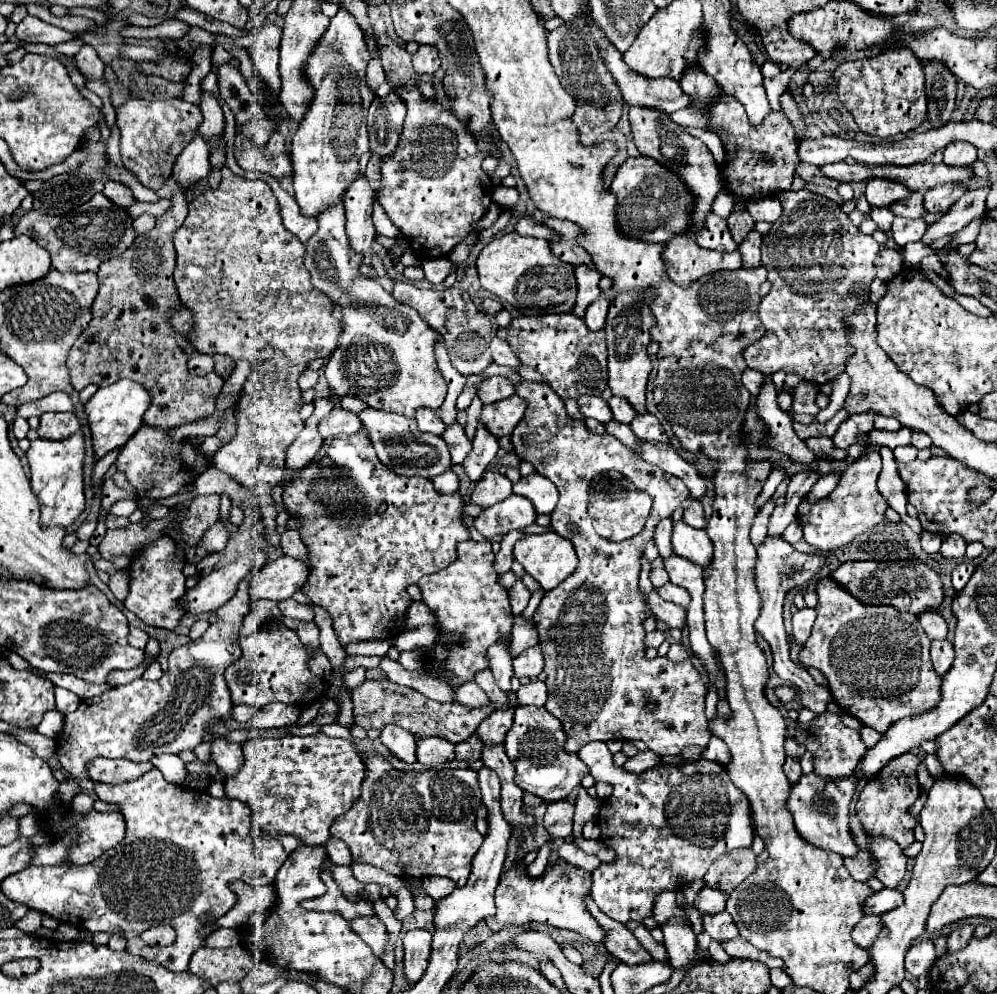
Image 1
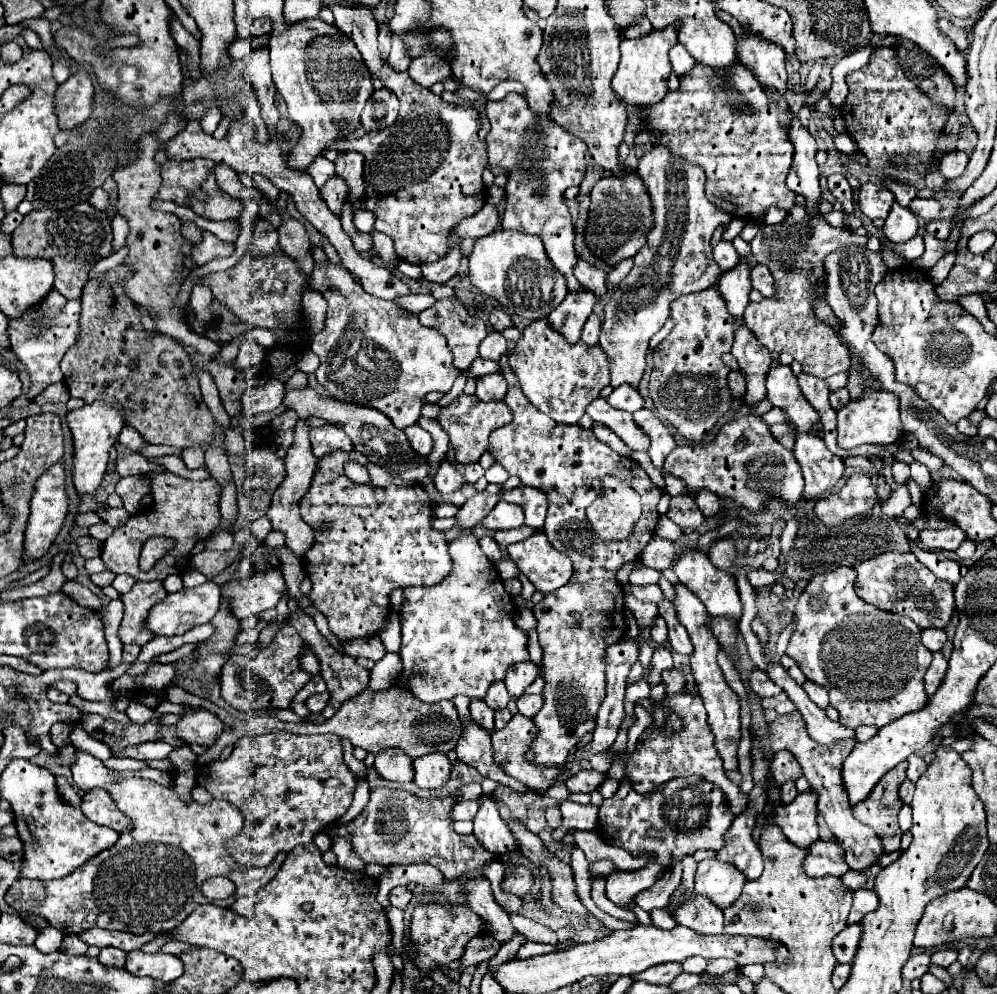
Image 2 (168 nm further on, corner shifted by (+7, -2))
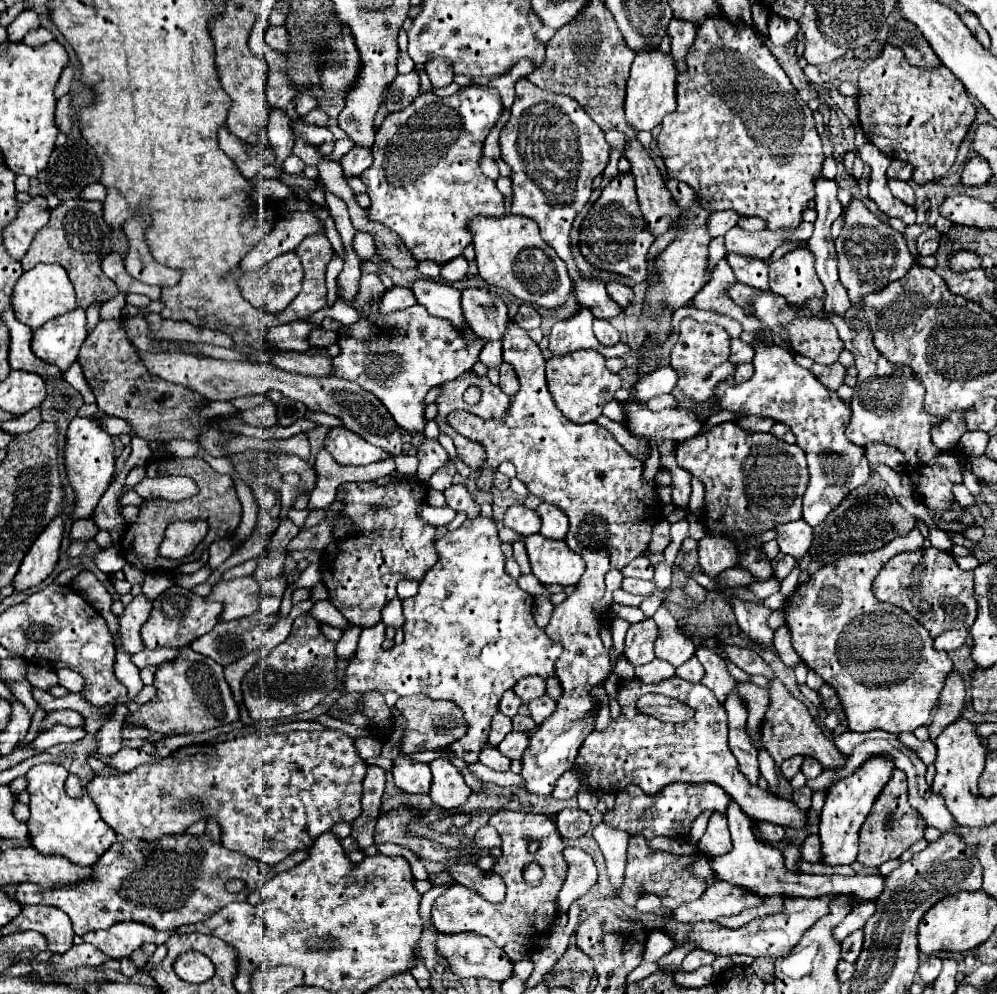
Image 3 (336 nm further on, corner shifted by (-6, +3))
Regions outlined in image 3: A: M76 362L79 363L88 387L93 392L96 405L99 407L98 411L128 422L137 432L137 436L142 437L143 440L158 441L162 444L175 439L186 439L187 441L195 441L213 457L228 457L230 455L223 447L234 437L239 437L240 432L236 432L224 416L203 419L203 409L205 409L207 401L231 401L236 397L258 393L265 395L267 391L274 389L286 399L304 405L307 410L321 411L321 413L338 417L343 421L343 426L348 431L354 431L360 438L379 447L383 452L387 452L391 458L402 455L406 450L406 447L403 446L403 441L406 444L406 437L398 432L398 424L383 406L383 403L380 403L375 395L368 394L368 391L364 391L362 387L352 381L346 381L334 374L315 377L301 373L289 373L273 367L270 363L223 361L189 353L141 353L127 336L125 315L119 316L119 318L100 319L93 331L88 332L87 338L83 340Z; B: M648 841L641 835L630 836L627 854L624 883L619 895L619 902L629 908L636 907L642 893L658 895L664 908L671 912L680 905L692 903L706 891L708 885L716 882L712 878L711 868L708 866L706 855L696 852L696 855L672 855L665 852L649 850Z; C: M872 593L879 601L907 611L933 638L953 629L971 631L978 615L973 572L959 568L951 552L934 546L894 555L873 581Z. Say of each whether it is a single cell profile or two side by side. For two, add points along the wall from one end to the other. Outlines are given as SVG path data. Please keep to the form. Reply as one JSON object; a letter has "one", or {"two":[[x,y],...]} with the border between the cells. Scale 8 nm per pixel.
{"A":{"two":[[141,353],[141,360],[150,372],[166,380],[189,386],[197,391],[206,401]]},"B":"one","C":"one"}

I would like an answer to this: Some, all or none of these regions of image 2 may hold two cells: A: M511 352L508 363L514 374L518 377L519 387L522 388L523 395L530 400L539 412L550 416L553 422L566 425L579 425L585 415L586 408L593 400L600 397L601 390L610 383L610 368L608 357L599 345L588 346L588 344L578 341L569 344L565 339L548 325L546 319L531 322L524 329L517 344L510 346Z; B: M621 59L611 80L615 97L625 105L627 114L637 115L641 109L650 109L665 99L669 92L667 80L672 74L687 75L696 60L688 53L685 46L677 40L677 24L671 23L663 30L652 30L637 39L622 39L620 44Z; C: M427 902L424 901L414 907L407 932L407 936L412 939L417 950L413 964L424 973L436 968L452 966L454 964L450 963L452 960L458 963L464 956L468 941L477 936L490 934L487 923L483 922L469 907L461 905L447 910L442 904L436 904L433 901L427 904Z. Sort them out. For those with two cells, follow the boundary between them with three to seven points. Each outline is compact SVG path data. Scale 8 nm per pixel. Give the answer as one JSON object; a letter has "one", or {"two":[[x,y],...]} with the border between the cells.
{"A":"one","B":{"two":[[678,42],[668,51],[670,67],[673,73]]},"C":"one"}

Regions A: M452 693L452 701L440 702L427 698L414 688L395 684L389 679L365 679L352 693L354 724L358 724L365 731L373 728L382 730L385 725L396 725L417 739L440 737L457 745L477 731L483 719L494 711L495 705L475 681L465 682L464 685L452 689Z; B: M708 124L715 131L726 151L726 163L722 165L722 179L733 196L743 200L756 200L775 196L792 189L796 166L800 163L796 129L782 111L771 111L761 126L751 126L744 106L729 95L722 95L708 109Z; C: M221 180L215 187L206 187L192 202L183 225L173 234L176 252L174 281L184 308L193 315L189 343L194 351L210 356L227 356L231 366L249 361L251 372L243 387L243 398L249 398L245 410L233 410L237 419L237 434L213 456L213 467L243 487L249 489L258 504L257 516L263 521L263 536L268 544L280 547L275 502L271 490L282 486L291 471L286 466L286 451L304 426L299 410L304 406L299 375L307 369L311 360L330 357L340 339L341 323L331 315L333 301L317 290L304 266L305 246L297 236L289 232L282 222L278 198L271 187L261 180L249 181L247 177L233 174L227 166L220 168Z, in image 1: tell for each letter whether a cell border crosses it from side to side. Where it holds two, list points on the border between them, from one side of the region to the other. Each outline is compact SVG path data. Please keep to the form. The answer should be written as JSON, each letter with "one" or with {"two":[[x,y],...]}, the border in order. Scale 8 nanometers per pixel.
{"A":{"two":[[452,701],[454,700],[457,703],[472,707],[480,707],[490,703]]},"B":"one","C":"one"}

